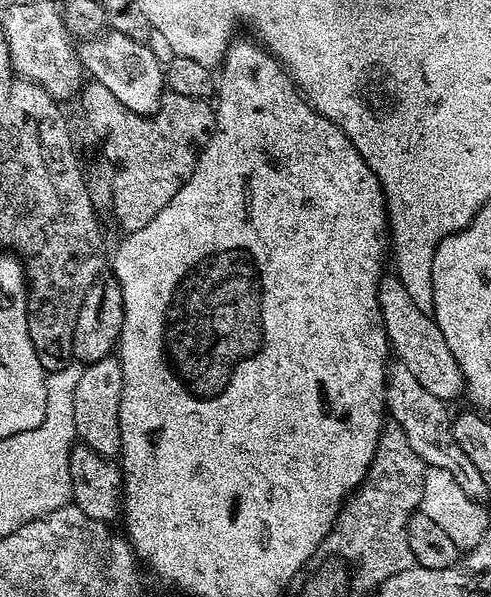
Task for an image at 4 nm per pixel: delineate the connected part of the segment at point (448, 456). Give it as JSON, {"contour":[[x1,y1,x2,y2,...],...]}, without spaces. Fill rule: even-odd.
{"contour":[[398,361,393,362,387,368,387,373,384,400,389,418,402,429,406,435,406,441,409,442,414,453,422,458,425,466,450,473,458,481,458,488,467,495,472,495,474,472,470,465,470,457,466,456,466,453,459,448,458,443,453,441,450,414,448,415,446,409,447,404,427,392,415,380,414,373,411,373,406,365,402,365]]}

